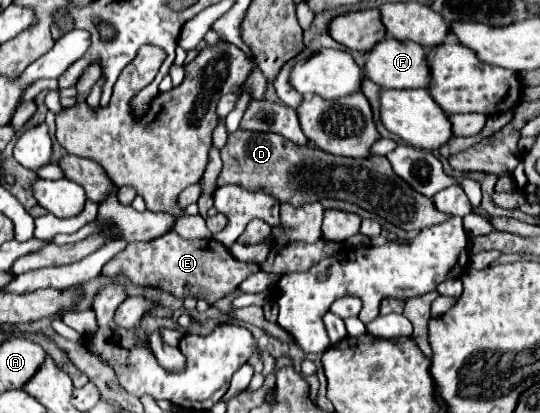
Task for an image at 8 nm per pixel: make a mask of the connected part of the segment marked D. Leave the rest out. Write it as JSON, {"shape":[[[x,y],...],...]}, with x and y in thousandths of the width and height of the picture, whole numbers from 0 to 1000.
{"shape":[[[463,315],[422,324],[422,344],[407,363],[407,378],[415,402],[400,436],[400,458],[415,446],[444,446],[459,460],[485,455],[515,479],[515,489],[533,489],[541,499],[559,499],[596,479],[630,479],[696,513],[744,557],[774,562],[837,528],[822,513],[815,518],[796,479],[774,470],[737,431],[715,383],[633,383],[589,358],[548,354],[519,324]]]}

